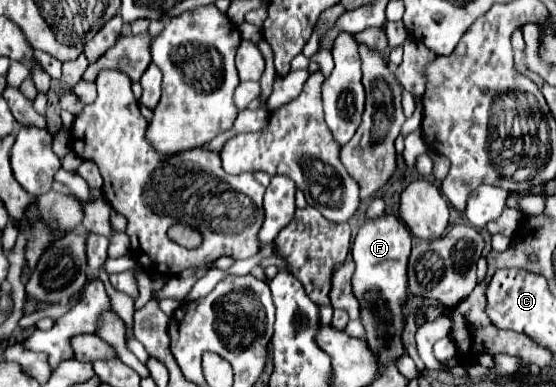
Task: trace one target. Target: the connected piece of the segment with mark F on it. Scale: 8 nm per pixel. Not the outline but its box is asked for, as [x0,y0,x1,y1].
[353,215,411,365]

